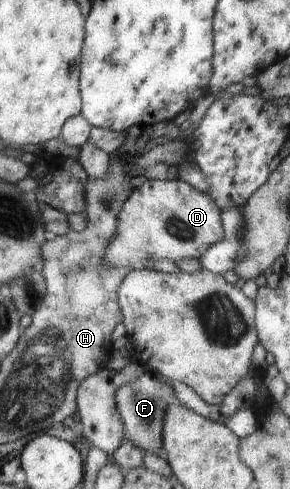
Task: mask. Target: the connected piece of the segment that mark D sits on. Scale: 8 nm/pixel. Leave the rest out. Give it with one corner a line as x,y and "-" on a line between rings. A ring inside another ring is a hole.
148,178
133,189
128,201
117,215
118,234
106,253
110,266
149,269
154,261
171,259
182,261
186,257
200,259
209,247
225,237
222,209
205,193
182,180

